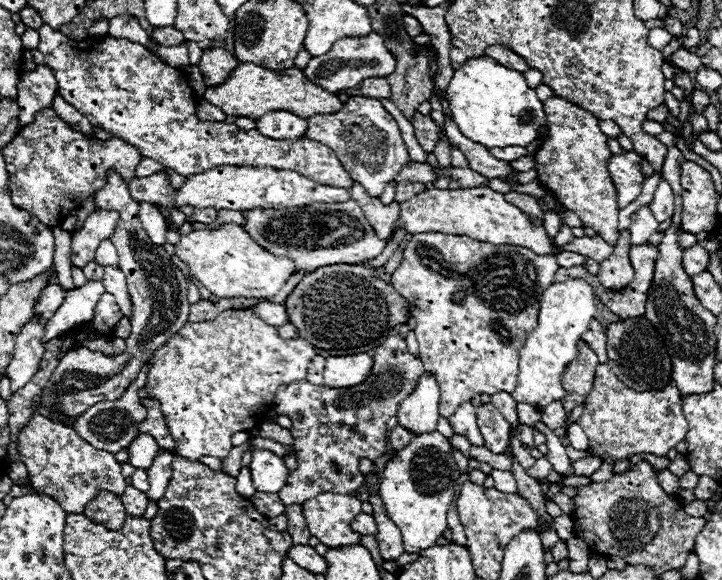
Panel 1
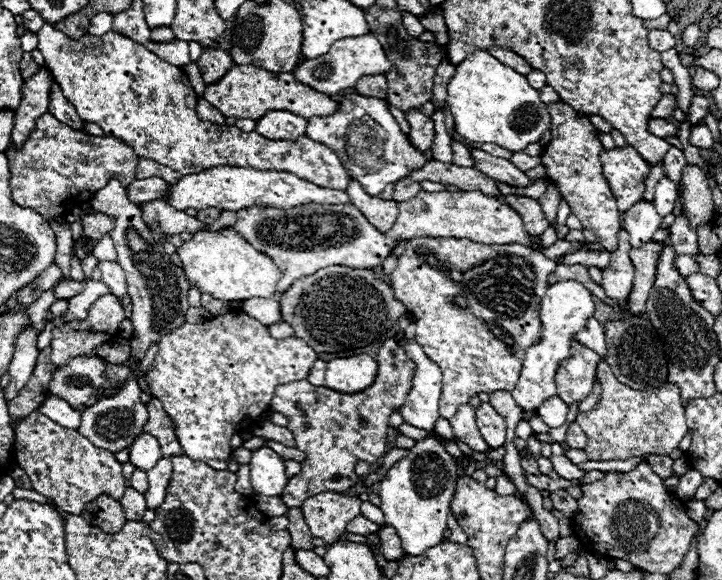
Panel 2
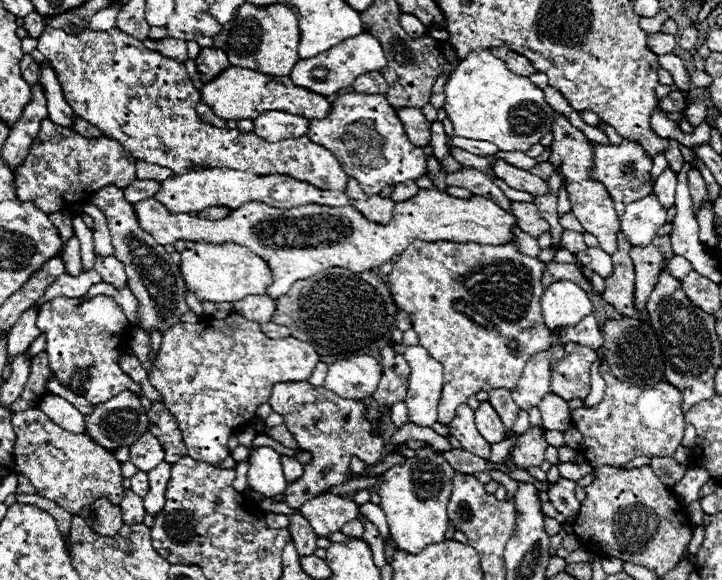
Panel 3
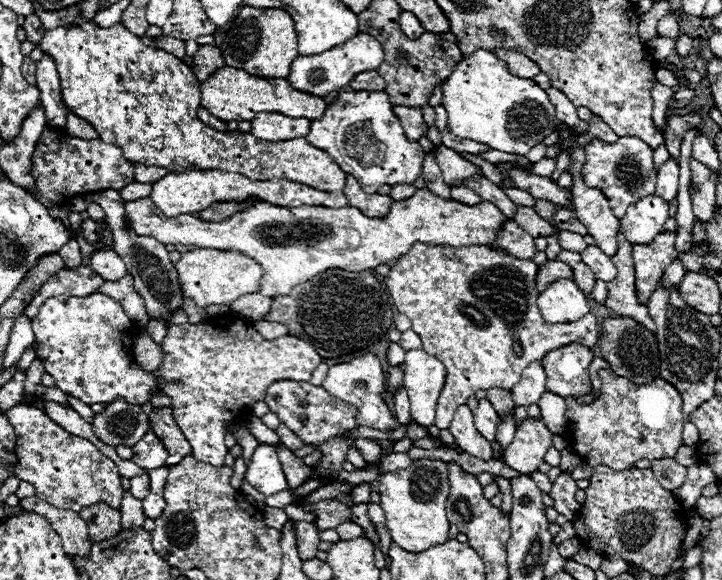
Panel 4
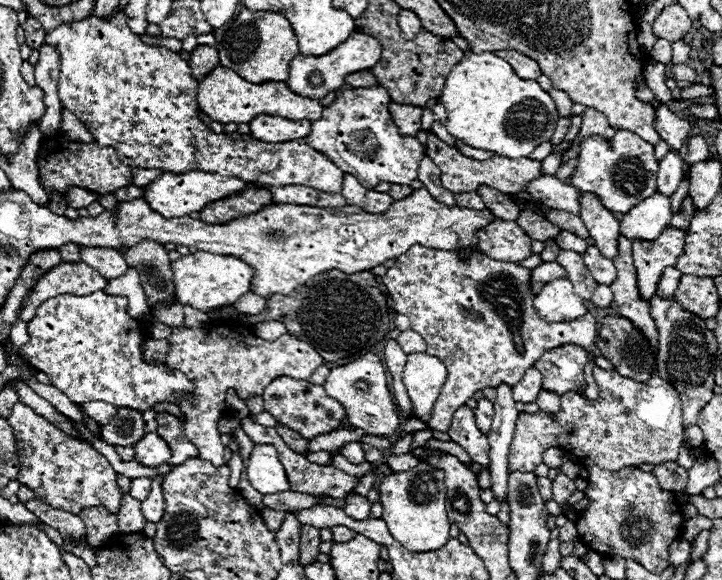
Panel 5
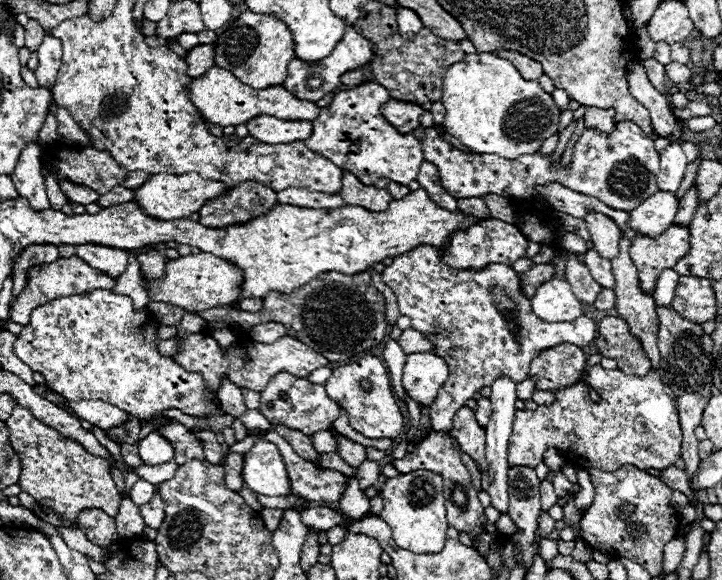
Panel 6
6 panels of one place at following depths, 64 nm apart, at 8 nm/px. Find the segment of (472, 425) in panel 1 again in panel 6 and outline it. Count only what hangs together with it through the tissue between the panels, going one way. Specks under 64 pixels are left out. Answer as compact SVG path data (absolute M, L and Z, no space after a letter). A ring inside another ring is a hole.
M462 406L456 414L454 414L454 426L452 426L452 432L450 432L458 444L460 444L460 450L466 452L474 462L476 466L480 468L480 472L488 470L488 460L486 460L486 452L484 452L484 428L478 424L476 416L474 416L474 410L470 410L468 406Z

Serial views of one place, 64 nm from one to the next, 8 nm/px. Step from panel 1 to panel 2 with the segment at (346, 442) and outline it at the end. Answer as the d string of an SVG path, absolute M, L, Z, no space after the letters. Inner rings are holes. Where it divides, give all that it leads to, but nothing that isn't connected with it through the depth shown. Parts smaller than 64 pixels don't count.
M390 338L380 346L376 362L376 382L360 394L342 394L324 386L312 386L308 380L276 386L270 410L288 418L286 428L294 434L296 446L306 454L300 474L290 478L284 494L280 494L288 508L300 508L306 498L320 492L350 490L360 482L360 476L354 472L354 464L358 460L374 464L386 454L388 418L394 408L404 404L412 388L412 374L416 366L406 358L406 352L400 348L396 338Z

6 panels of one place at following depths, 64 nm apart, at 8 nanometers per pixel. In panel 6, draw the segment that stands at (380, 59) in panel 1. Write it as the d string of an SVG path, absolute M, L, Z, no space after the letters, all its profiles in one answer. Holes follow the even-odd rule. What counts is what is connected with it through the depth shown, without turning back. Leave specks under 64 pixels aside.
M348 26L348 30L344 32L344 38L336 44L336 50L332 50L332 54L320 62L300 62L300 60L292 60L288 64L288 76L284 80L284 88L288 88L288 92L292 92L296 98L308 100L308 102L316 102L320 100L326 92L332 92L336 86L340 86L340 76L344 72L356 70L364 64L368 64L372 60L372 46L366 38L362 38L352 26Z

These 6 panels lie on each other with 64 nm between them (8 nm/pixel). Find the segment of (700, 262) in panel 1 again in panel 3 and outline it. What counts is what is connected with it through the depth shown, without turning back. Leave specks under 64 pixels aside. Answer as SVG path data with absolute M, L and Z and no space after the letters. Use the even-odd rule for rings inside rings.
M674 256L670 262L668 262L668 272L674 276L674 278L684 278L690 270L692 270L692 264L684 258L684 256Z

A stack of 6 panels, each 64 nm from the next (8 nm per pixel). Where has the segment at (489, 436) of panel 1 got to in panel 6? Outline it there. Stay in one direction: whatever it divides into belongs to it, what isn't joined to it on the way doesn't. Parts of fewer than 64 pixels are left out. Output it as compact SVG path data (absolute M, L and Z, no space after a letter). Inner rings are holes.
M480 398L480 400L478 400L478 408L476 408L474 412L476 412L476 420L480 422L480 426L486 426L488 420L490 420L490 414L492 414L490 400L488 400L488 398Z

